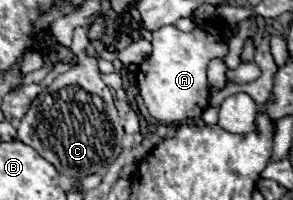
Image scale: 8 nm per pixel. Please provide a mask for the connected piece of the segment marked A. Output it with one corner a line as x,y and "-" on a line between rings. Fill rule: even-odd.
174,25
162,27
152,33
152,53
138,67
136,83
144,99
148,113
162,123
180,123
186,119
200,117
208,109
210,85
208,85
208,63
212,59
224,59
228,55
228,41
222,29
216,25
196,27
190,33
178,31

